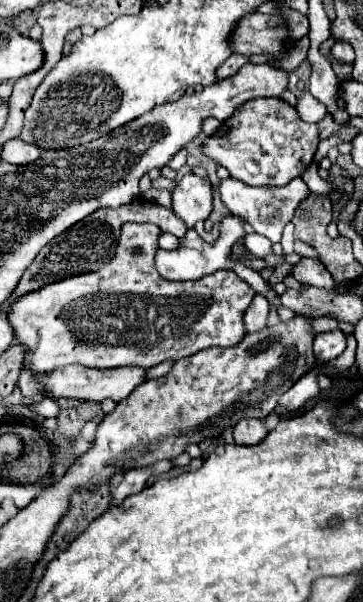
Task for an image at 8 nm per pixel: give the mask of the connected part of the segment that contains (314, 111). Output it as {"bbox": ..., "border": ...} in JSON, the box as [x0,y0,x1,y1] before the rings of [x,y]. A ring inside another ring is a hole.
{"bbox":[296,91,328,123],"border":[[[304,91],[304,93],[298,97],[296,111],[298,111],[298,115],[300,115],[304,121],[308,121],[308,123],[320,123],[320,121],[328,115],[326,105],[320,103],[316,97],[312,97],[308,91]]]}

